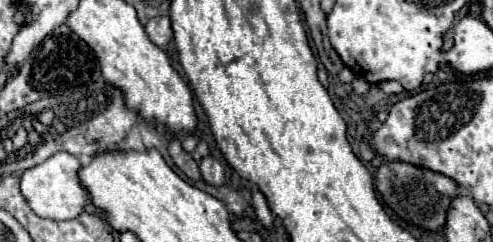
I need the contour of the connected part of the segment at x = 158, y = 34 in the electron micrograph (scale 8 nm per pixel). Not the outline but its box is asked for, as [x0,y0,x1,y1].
[145,17,173,47]

